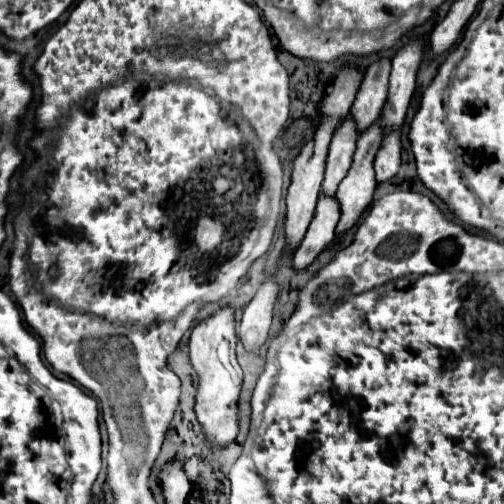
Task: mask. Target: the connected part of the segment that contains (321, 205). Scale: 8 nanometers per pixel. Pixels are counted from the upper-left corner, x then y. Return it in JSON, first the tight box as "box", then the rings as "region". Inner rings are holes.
{"box":[293,192,341,270],"region":[[[321,192],[315,206],[315,216],[307,228],[307,234],[301,246],[295,252],[295,258],[293,258],[295,270],[307,268],[313,262],[313,258],[333,240],[339,218],[341,218],[339,200],[335,196],[327,196],[327,194],[323,196]]]}

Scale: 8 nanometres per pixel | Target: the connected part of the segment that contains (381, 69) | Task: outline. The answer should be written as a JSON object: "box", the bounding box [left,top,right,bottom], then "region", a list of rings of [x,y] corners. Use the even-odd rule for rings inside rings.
{"box":[351,56,391,132],"region":[[[381,56],[367,68],[357,98],[351,106],[351,116],[355,118],[359,132],[365,130],[369,124],[373,124],[373,120],[377,120],[383,104],[387,102],[389,74],[391,74],[391,58],[387,56]]]}

